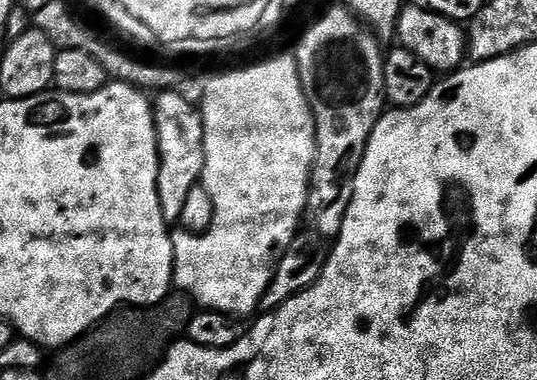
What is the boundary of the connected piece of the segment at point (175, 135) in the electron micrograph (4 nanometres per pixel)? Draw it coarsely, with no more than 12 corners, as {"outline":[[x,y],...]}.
{"outline":[[181,91],[152,102],[159,207],[180,222],[203,175],[201,110]]}

